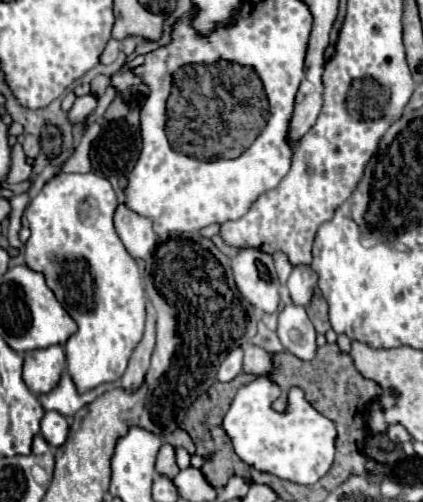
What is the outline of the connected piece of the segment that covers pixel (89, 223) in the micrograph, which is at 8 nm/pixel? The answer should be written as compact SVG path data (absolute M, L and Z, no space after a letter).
M59 174L43 186L43 190L29 202L25 216L29 220L31 236L25 244L25 262L31 270L43 272L47 286L63 304L77 324L77 332L63 344L67 356L67 372L79 394L97 388L105 382L115 382L123 376L129 356L143 336L145 324L145 296L141 272L137 262L125 250L113 228L113 212L117 208L117 194L107 178L87 174Z

